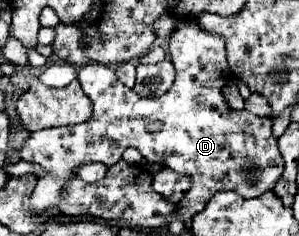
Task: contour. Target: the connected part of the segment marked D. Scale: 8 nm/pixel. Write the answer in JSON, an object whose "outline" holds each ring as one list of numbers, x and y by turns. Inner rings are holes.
{"outline":[[183,21,169,39,169,55,177,69,175,83,169,93,151,99,137,97,137,93,125,87,107,65,89,63,81,67,77,79,85,95,93,101,93,117,79,125,35,131,19,149,19,159,37,163,45,171,31,195,31,215,41,215,43,211,59,207,63,185,77,177,79,167,95,161,111,167,121,159,127,147,135,147,147,161,169,167,191,179,191,187,183,197,185,201,181,199,183,215,193,217,193,203,203,203,205,209,207,201,219,191,235,191,245,199,273,191,283,173,283,157,273,137,271,117,233,111,233,121,225,121,217,109,213,109,213,113,209,113,209,109,197,109,197,121,193,121,193,101,225,101,221,89,231,73,225,41,217,33,203,31,195,21],[151,119,163,121,157,133,147,131]]}

